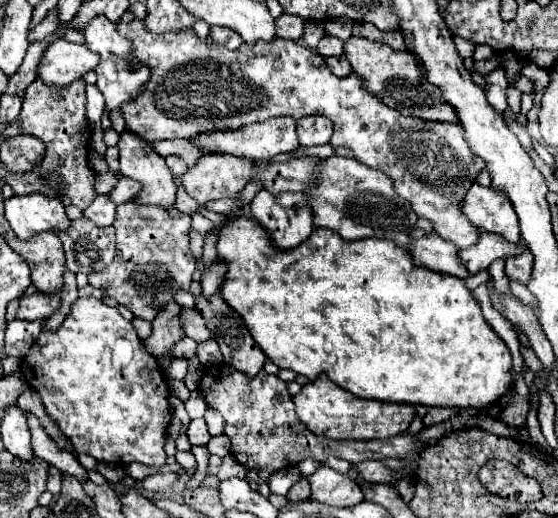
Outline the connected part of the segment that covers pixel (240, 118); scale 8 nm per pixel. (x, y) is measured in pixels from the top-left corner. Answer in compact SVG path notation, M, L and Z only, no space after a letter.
M131 20L129 24L125 22L117 22L117 32L121 36L125 36L129 42L131 42L131 54L133 58L137 58L143 66L147 66L151 70L151 78L145 82L145 86L141 88L141 94L131 100L131 102L125 102L119 110L121 110L121 116L125 120L125 128L133 134L137 134L139 138L147 140L147 142L157 142L157 140L175 140L175 138L189 138L189 136L195 136L195 134L203 134L203 132L213 132L213 130L237 130L245 124L251 124L251 122L263 122L267 120L269 116L291 116L295 120L303 118L303 116L327 116L331 122L333 122L333 138L331 138L331 144L333 146L345 146L353 152L353 156L375 168L375 170L381 170L385 172L391 180L393 180L393 186L395 186L395 192L405 198L407 202L411 202L411 208L413 212L419 216L419 218L427 218L433 222L433 230L447 242L453 242L457 248L467 248L471 246L473 242L477 242L477 234L479 230L465 218L465 214L461 212L461 202L463 202L463 196L467 194L467 190L471 188L471 184L475 182L475 176L485 168L485 162L481 162L481 158L477 158L471 150L469 150L469 144L465 142L461 130L457 124L449 124L449 122L429 122L429 120L421 120L421 118L411 118L411 116L403 116L401 112L385 106L381 100L377 100L373 94L369 94L365 88L361 88L361 78L357 78L355 74L349 74L345 78L337 78L335 74L331 74L323 62L323 58L317 54L315 48L309 48L309 46L303 46L301 42L293 42L293 40L281 40L281 38L273 38L269 42L261 40L261 42L253 42L253 44L243 44L239 50L229 50L217 42L207 42L207 40L201 40L193 30L179 30L179 32L169 32L169 34L153 34L151 30L145 28L143 20Z

